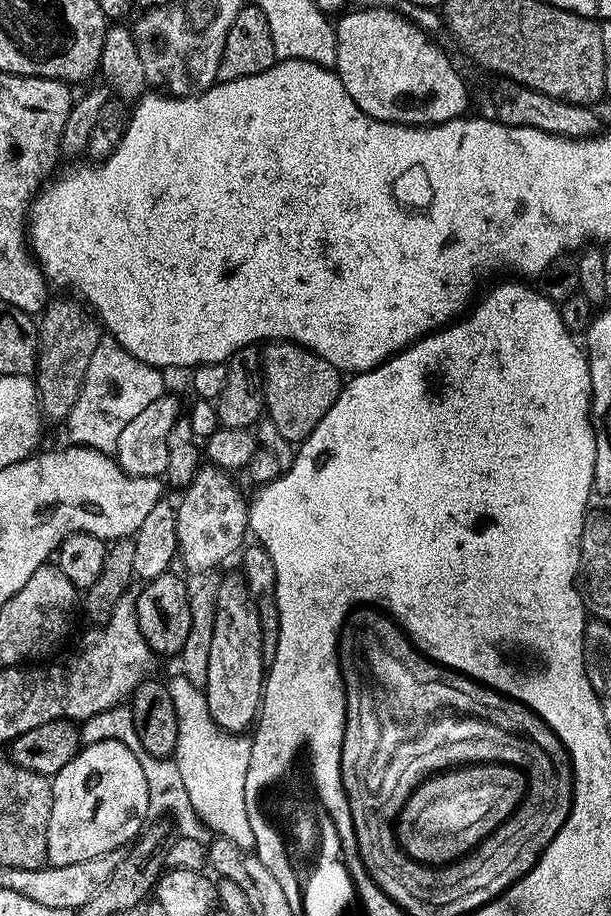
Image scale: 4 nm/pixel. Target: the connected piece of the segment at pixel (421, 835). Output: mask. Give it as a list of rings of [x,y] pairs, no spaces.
[[[478,763],[441,771],[423,781],[405,802],[394,824],[396,839],[403,852],[420,864],[441,867],[455,863],[507,821],[524,801],[527,791],[527,775],[513,765]]]

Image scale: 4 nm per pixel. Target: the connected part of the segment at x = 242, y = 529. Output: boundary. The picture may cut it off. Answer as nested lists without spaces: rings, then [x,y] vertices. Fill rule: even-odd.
[[[202,466],[188,485],[184,496],[176,504],[178,518],[178,560],[192,572],[211,573],[219,564],[224,564],[232,555],[245,547],[244,535],[249,535],[249,501],[232,485],[233,478],[223,468]]]

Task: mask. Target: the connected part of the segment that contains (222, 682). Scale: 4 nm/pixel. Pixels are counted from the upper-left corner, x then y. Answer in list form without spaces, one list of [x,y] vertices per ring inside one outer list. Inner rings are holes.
[[[243,579],[219,581],[214,639],[206,693],[210,717],[224,732],[244,734],[255,725],[262,707],[266,661],[262,654],[262,622]]]

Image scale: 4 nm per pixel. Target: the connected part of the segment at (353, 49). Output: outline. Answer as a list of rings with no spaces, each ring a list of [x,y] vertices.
[[[356,8],[356,11],[348,14],[343,13],[336,22],[336,63],[334,70],[350,94],[355,104],[364,113],[370,115],[378,121],[390,121],[392,124],[410,124],[413,126],[427,126],[429,124],[441,124],[444,121],[457,119],[463,115],[469,108],[468,106],[468,88],[463,78],[456,72],[448,57],[433,43],[435,42],[431,35],[423,31],[421,27],[407,19],[402,12],[391,8]]]

